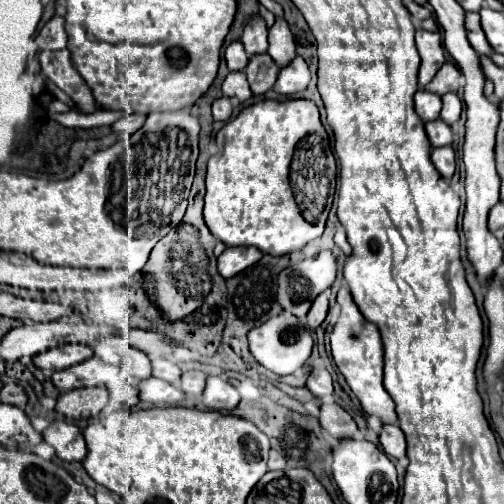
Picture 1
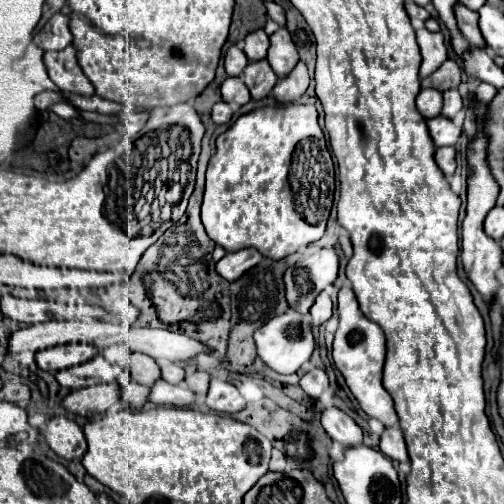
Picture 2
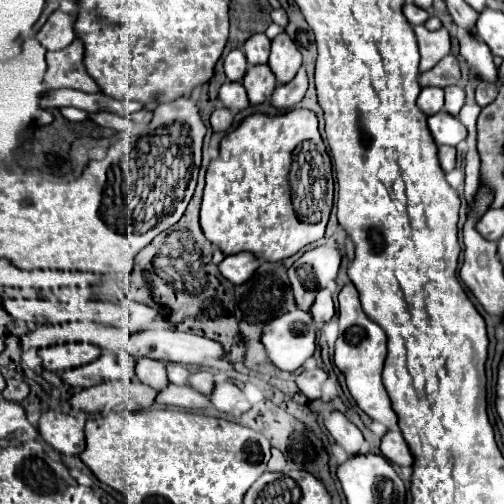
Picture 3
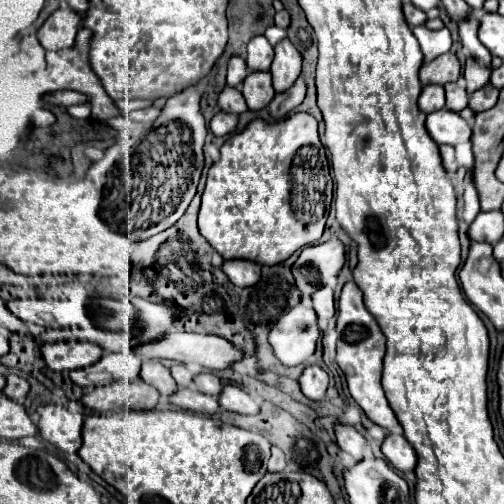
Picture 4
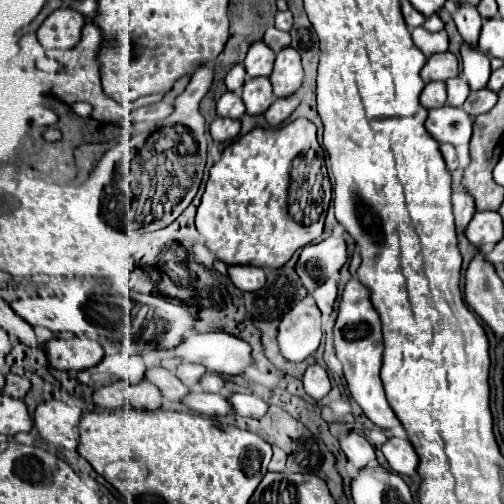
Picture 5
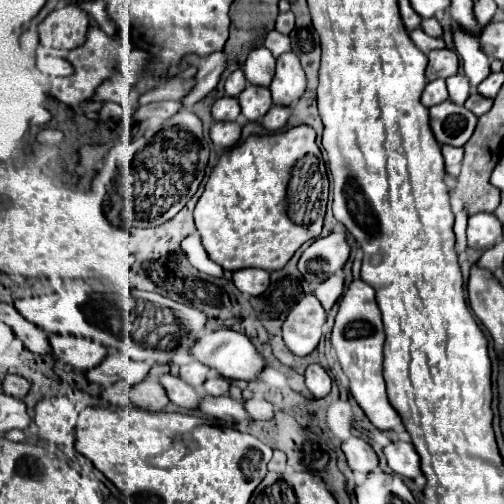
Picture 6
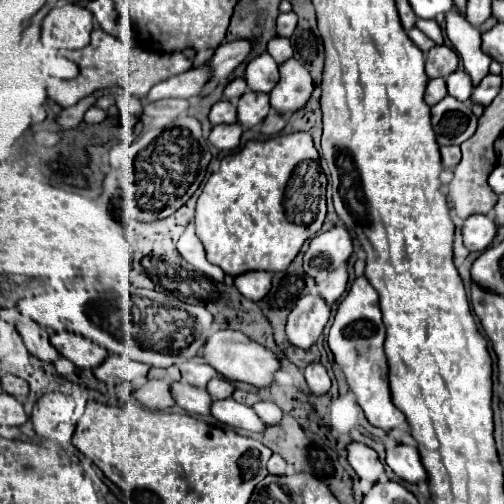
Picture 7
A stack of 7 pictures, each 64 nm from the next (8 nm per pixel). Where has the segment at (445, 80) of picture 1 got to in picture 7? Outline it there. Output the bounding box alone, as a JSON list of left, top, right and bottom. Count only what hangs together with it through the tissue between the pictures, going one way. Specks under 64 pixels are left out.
[426,44,458,78]

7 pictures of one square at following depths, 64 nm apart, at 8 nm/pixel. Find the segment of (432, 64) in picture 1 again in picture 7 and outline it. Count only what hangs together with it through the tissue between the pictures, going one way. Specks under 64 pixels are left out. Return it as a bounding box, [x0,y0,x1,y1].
[408,26,434,52]

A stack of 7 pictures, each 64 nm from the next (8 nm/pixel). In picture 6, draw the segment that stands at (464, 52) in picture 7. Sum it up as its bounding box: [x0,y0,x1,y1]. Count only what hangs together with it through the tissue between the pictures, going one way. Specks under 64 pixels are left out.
[452,20,491,86]

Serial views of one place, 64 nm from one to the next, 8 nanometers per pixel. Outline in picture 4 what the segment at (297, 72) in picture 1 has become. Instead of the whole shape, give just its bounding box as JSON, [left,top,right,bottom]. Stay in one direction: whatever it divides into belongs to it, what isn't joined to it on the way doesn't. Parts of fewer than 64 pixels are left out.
[268,78,306,120]

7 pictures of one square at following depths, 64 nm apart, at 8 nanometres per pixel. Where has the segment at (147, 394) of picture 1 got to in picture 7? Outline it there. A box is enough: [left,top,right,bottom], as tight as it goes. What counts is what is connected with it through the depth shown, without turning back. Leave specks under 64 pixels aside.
[212,398,268,432]

